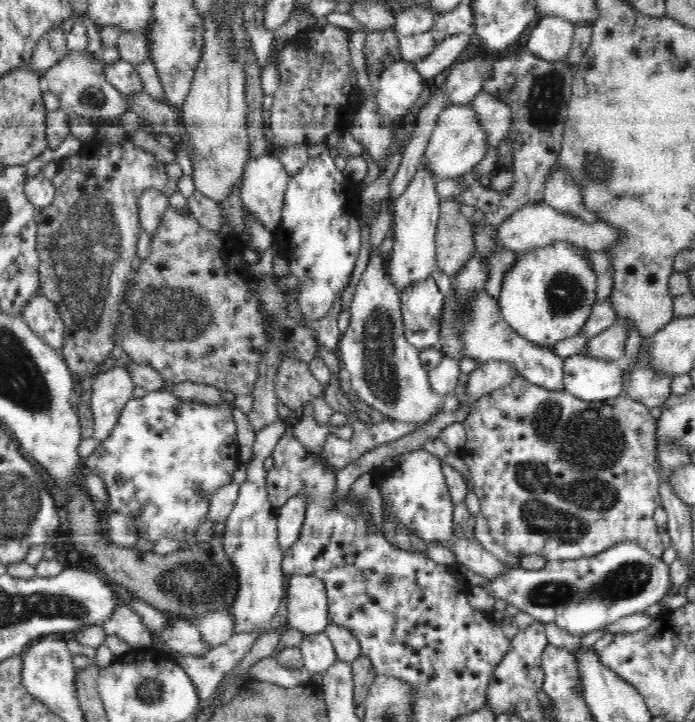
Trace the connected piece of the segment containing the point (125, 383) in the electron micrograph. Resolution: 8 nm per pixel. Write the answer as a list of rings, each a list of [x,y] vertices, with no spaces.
[[[112,367],[92,380],[90,409],[94,419],[94,437],[102,443],[118,422],[124,405],[132,399],[135,384],[128,367]]]

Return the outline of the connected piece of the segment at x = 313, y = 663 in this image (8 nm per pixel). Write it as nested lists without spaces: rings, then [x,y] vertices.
[[[326,633],[305,635],[300,643],[299,649],[304,659],[303,666],[311,674],[322,673],[337,660],[336,649]]]

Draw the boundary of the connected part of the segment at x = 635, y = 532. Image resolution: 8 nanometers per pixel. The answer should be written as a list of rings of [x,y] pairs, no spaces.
[[[516,375],[506,386],[493,390],[481,396],[472,408],[472,412],[463,420],[466,430],[466,443],[463,447],[470,454],[468,459],[470,475],[472,475],[473,491],[478,497],[481,512],[487,520],[489,532],[495,542],[510,554],[519,557],[528,554],[538,554],[546,562],[552,560],[576,560],[582,556],[596,556],[606,548],[612,548],[620,542],[633,542],[639,544],[652,556],[661,557],[664,544],[660,537],[661,530],[654,521],[656,508],[662,507],[660,498],[660,484],[662,484],[662,469],[658,463],[658,448],[656,438],[656,412],[636,399],[623,395],[607,401],[586,401],[566,392],[548,390],[528,382],[523,376]]]

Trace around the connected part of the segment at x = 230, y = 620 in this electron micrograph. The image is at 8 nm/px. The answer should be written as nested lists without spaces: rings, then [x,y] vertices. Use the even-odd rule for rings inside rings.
[[[212,611],[194,623],[198,626],[200,637],[212,646],[224,644],[235,633],[234,615],[231,611]]]

